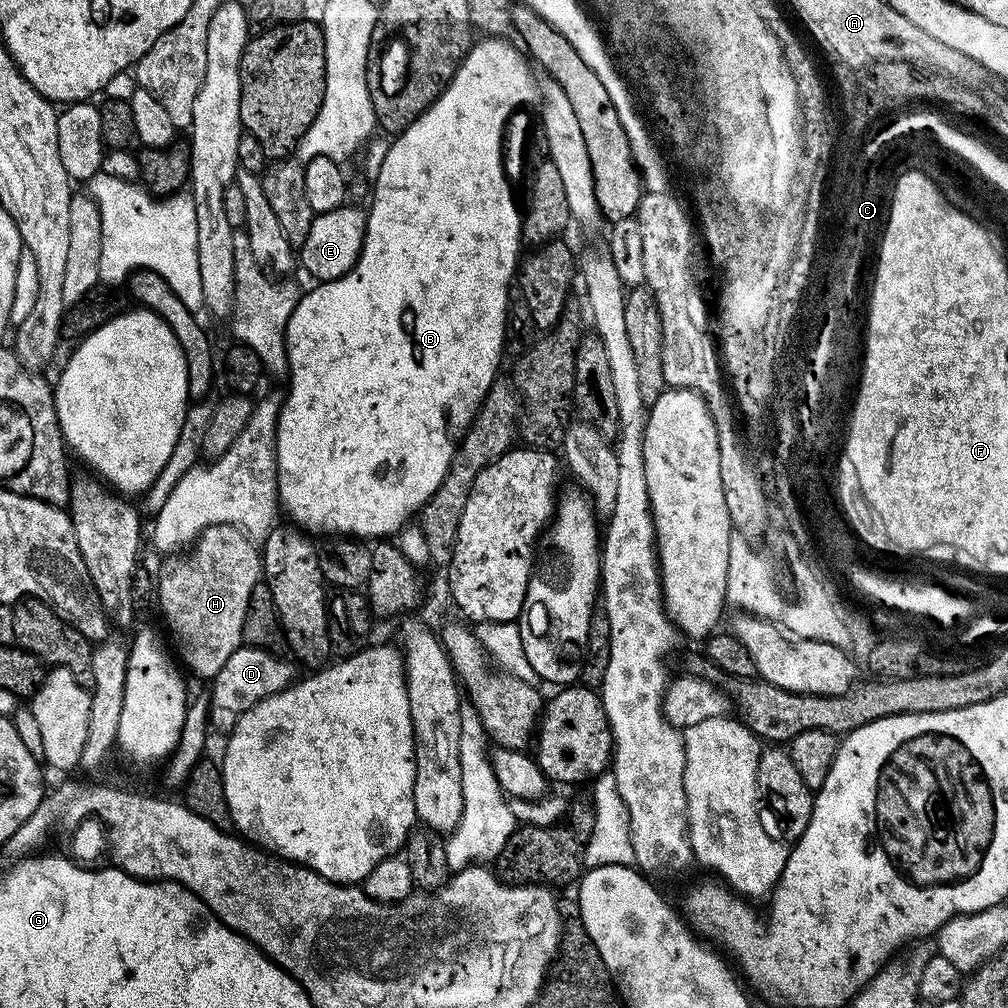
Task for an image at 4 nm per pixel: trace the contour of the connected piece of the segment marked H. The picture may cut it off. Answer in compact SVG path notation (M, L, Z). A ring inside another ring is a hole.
M207 528L200 539L195 541L191 549L192 556L185 560L176 560L160 576L160 612L180 647L179 659L184 659L183 667L196 676L211 678L230 662L230 654L244 644L242 626L246 618L246 610L250 602L250 594L254 586L261 583L263 577L262 560L259 555L247 556L242 549L236 548L231 552L226 541L220 537L221 533L215 528Z

